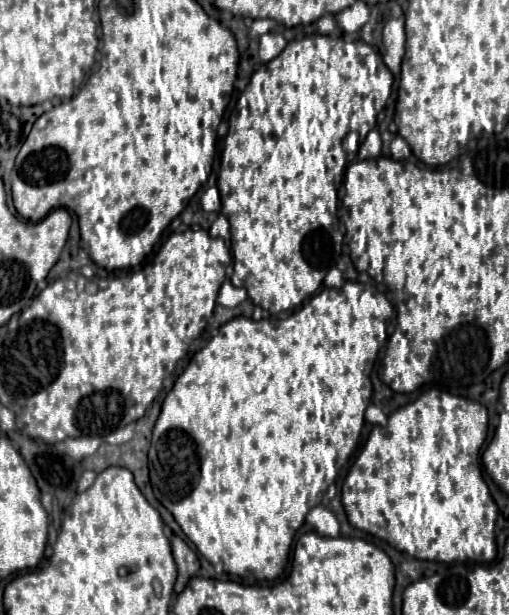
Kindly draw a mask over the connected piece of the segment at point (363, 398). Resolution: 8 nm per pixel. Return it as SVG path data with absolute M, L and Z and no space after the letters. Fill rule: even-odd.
M345 282L341 288L323 288L311 300L307 300L297 312L293 312L289 318L278 320L277 324L271 320L255 322L245 316L233 318L227 324L223 324L219 328L219 334L211 338L211 342L191 358L189 366L177 378L177 384L173 384L171 392L165 396L161 414L153 428L153 448L157 450L157 458L161 464L157 470L159 476L153 476L153 488L157 500L161 500L161 504L173 514L177 524L183 528L185 536L211 564L221 562L227 574L237 576L243 576L245 572L253 570L257 572L259 579L275 580L279 574L283 574L297 528L305 522L307 512L323 500L323 494L327 490L326 476L337 477L336 466L349 464L353 451L354 454L356 452L363 428L363 414L371 402L373 393L369 376L377 360L377 352L383 346L383 338L387 338L385 328L394 312L392 303L372 285Z

